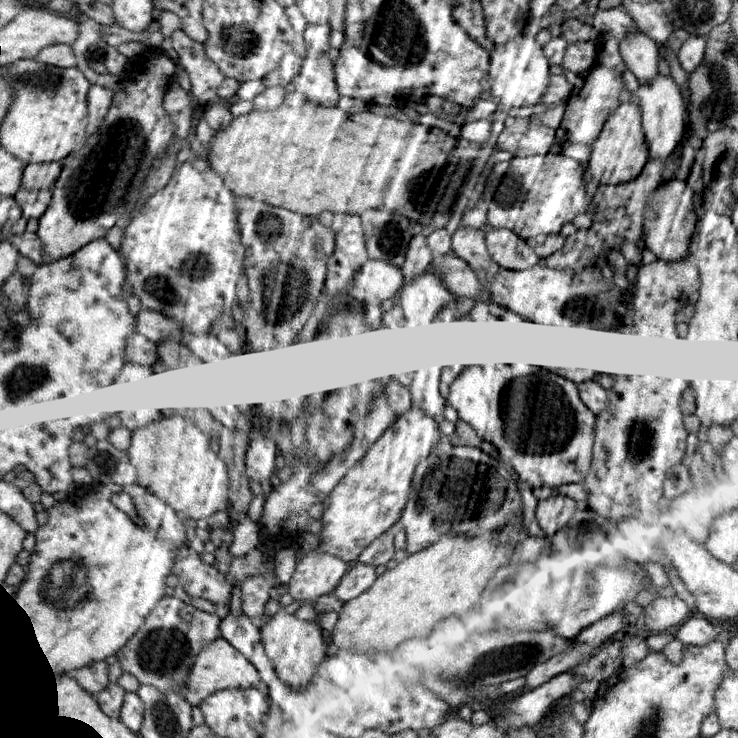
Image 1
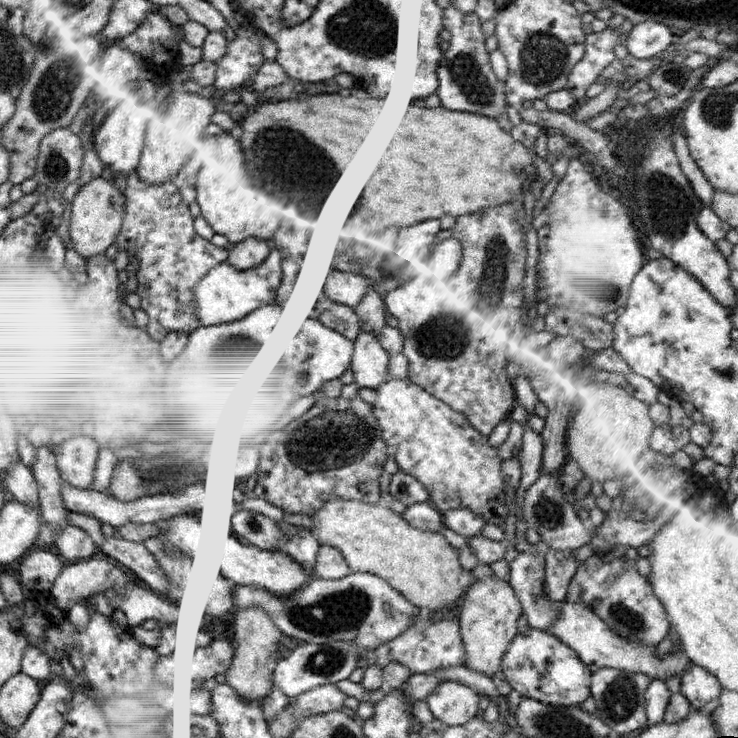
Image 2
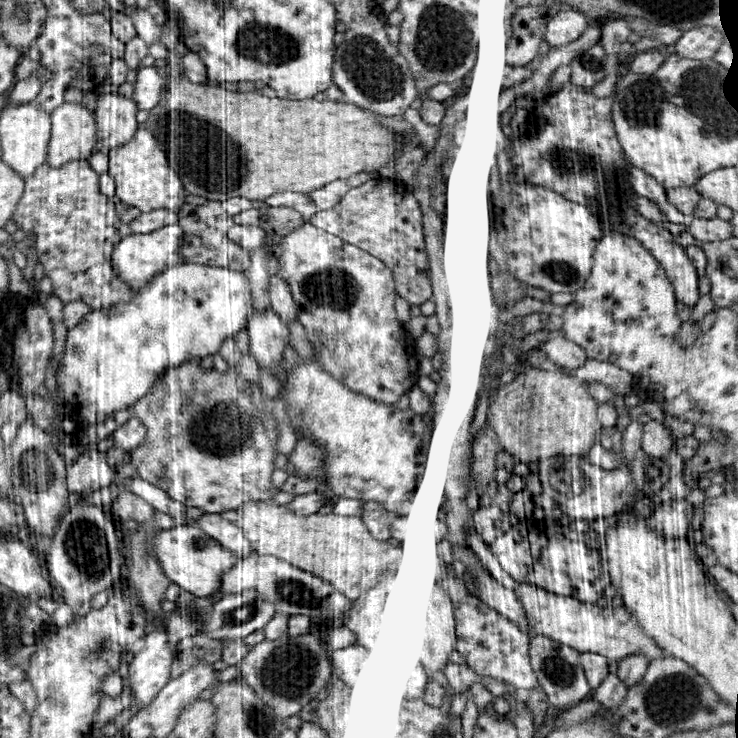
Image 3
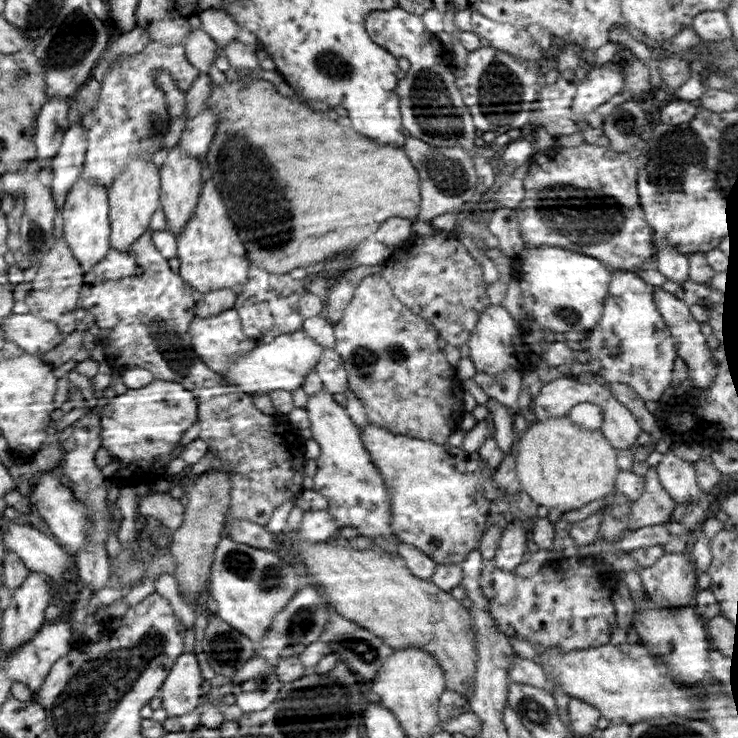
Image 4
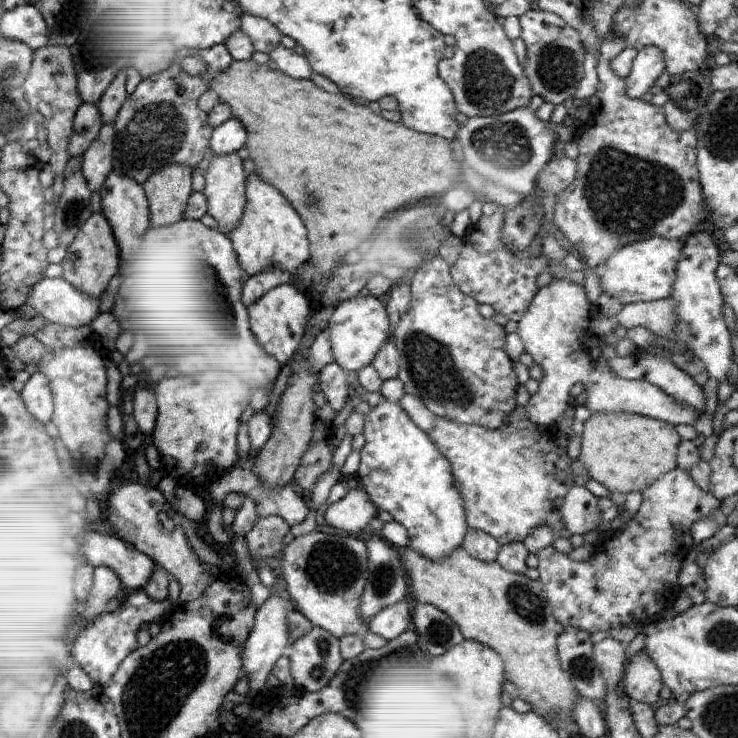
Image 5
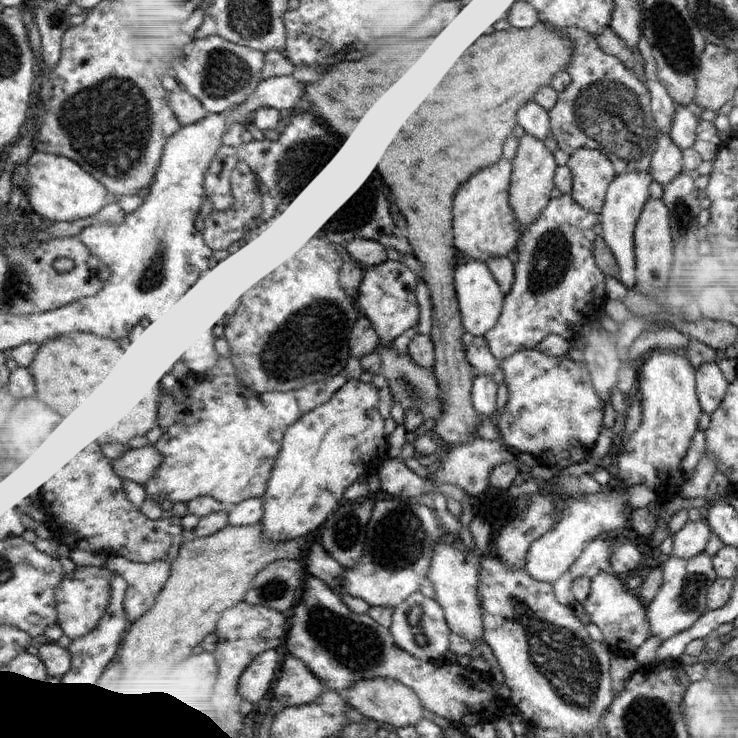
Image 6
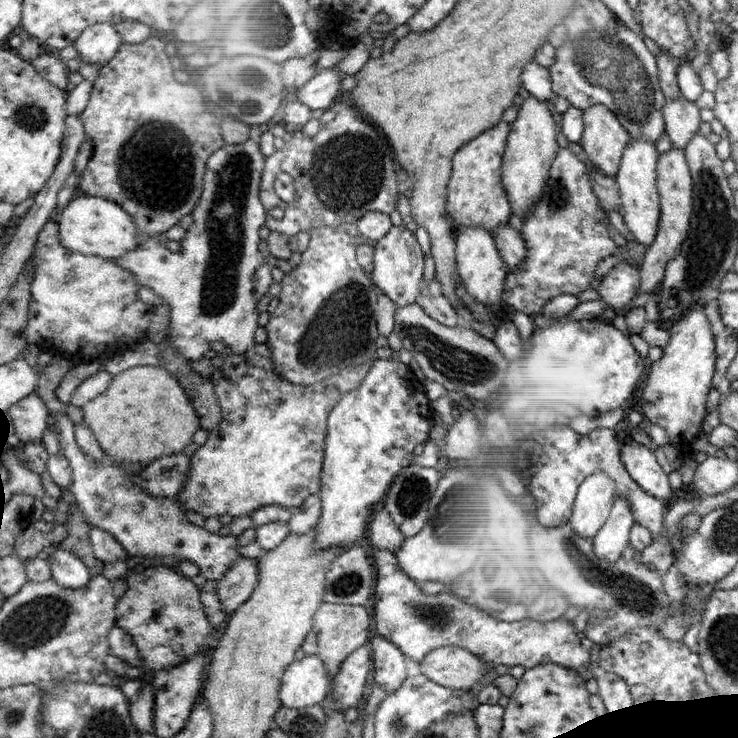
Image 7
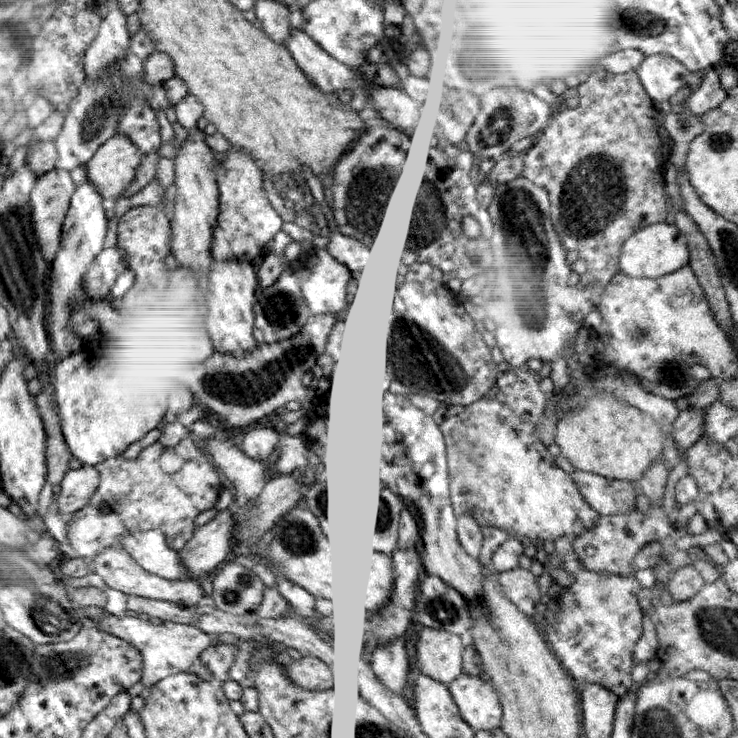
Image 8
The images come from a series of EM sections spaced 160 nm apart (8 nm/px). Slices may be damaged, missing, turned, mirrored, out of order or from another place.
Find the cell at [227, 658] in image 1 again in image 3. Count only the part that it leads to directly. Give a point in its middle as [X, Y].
[597, 634]

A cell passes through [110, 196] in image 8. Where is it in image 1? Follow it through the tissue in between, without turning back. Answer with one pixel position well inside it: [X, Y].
[617, 155]

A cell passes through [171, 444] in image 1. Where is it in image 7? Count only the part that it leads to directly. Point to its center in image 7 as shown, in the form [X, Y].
[145, 415]

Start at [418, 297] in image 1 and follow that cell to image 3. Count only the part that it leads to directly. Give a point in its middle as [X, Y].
[268, 335]

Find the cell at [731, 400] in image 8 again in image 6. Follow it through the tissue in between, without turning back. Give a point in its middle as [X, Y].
[156, 254]

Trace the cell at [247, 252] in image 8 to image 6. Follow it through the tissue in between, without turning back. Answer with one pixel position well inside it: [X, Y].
[483, 225]

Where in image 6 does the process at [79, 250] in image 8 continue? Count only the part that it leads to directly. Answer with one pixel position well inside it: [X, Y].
[627, 194]

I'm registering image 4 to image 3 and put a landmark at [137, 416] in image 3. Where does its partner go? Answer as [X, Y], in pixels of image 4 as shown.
[188, 444]

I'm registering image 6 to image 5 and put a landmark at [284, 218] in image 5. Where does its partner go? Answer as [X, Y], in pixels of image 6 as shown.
[476, 190]

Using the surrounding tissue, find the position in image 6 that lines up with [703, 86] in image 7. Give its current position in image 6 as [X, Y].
[700, 151]

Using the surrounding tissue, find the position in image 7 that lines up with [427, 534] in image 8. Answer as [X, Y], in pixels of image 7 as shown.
[349, 516]

